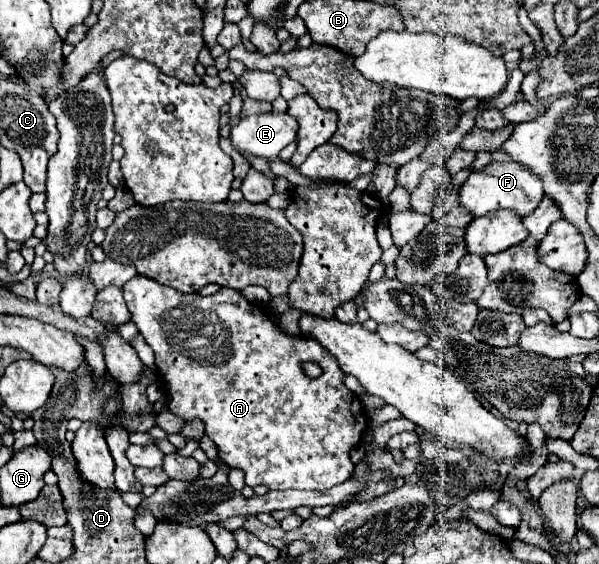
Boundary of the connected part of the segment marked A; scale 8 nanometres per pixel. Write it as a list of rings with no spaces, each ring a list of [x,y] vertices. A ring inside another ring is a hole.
[[[134,276],[124,284],[124,298],[132,322],[154,350],[158,372],[166,384],[168,410],[186,422],[194,418],[202,420],[206,436],[218,446],[220,460],[228,468],[240,468],[246,486],[264,484],[270,490],[296,488],[324,492],[352,476],[350,450],[368,430],[368,414],[354,392],[344,386],[344,372],[336,366],[336,358],[324,354],[316,342],[282,334],[260,306],[250,304],[232,288],[222,288],[214,296],[200,296]],[[302,362],[318,364],[322,376],[308,378],[300,368]]]

